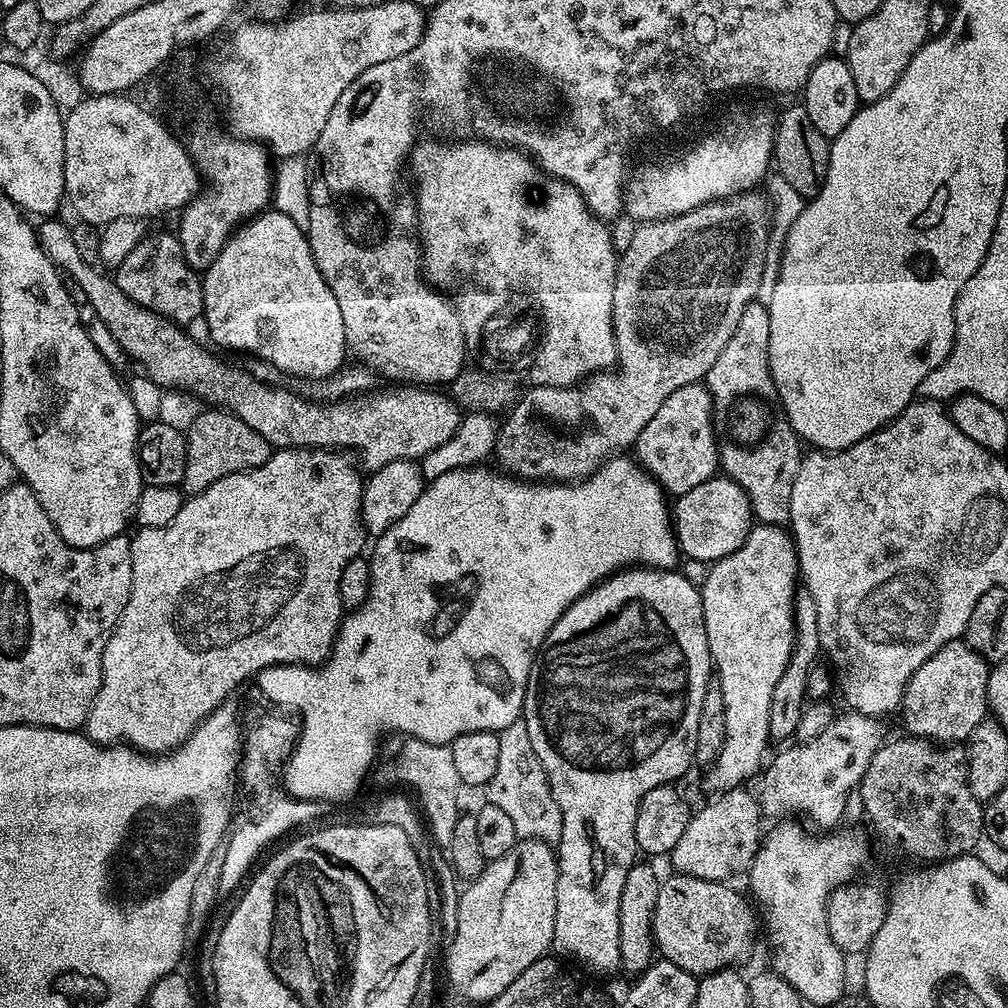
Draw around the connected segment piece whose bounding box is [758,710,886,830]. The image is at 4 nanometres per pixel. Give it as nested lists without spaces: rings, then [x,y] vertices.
[[[851,710],[845,711],[845,716],[837,715],[830,722],[830,726],[826,726],[826,731],[823,734],[818,734],[818,738],[813,738],[811,742],[802,742],[801,744],[797,744],[795,742],[789,743],[787,746],[789,748],[784,748],[780,753],[777,754],[776,757],[769,759],[767,761],[766,767],[759,773],[758,781],[760,780],[760,792],[758,791],[758,799],[760,801],[760,810],[761,813],[765,817],[768,816],[780,816],[776,818],[804,818],[800,816],[809,816],[810,819],[813,820],[814,823],[817,824],[817,829],[820,830],[832,830],[836,823],[839,822],[840,819],[844,816],[844,811],[848,808],[848,799],[853,799],[854,793],[860,786],[860,779],[866,774],[866,768],[870,764],[871,759],[874,758],[875,752],[880,748],[882,744],[885,743],[886,736],[884,736],[884,728],[879,719],[874,716],[867,716],[866,714],[862,714],[861,712],[853,712]]]

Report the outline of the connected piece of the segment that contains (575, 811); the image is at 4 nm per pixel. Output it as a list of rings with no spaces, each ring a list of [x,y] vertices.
[[[633,566],[625,571],[618,572],[616,575],[608,577],[608,579],[600,581],[600,583],[597,584],[596,587],[590,589],[585,596],[575,600],[562,614],[562,618],[558,618],[558,622],[554,622],[550,634],[544,639],[543,648],[540,649],[536,657],[536,663],[532,666],[532,672],[528,675],[528,685],[526,686],[526,694],[524,695],[522,719],[526,722],[526,730],[530,730],[530,746],[534,746],[534,754],[538,754],[538,762],[542,762],[544,777],[548,780],[548,785],[552,791],[554,802],[558,805],[562,814],[562,834],[558,841],[558,863],[560,865],[560,873],[558,874],[558,890],[556,891],[554,938],[552,939],[551,951],[555,953],[557,957],[563,958],[565,961],[573,960],[574,963],[581,964],[582,967],[589,968],[592,972],[612,972],[614,970],[617,971],[617,969],[620,968],[620,951],[618,950],[618,902],[622,902],[622,885],[626,883],[626,874],[630,874],[632,865],[637,863],[638,860],[636,835],[634,834],[634,822],[638,818],[638,806],[642,802],[642,798],[646,798],[646,794],[650,794],[650,790],[654,790],[654,786],[662,786],[663,784],[675,785],[677,782],[680,782],[676,780],[682,779],[683,776],[687,774],[688,767],[693,767],[694,764],[694,741],[698,738],[698,714],[702,714],[702,698],[706,698],[706,690],[714,676],[714,665],[712,663],[712,655],[710,654],[708,639],[706,638],[704,607],[702,606],[700,593],[701,589],[697,587],[697,585],[695,588],[695,586],[680,573],[680,570],[661,570],[659,568]]]

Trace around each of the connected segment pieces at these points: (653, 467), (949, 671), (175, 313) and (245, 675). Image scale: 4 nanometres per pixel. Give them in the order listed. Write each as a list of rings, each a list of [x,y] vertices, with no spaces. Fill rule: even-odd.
[[[703,383],[682,386],[662,402],[658,414],[646,422],[634,445],[634,456],[641,468],[659,482],[669,497],[694,490],[720,468],[720,445],[712,423],[712,395]],[[636,452],[636,453],[635,453]]]
[[[963,639],[946,642],[910,678],[900,702],[898,717],[909,736],[931,740],[940,746],[959,745],[989,715],[989,661],[982,659]]]
[[[156,232],[153,236],[152,233],[145,235],[144,240],[142,242],[138,242],[138,246],[134,246],[134,250],[130,250],[130,254],[126,254],[126,262],[122,262],[114,269],[114,279],[117,286],[122,290],[122,294],[126,294],[126,298],[128,300],[133,300],[133,302],[140,308],[145,308],[154,314],[163,316],[165,320],[170,320],[172,323],[179,324],[181,326],[188,326],[188,323],[190,323],[191,320],[199,321],[201,319],[204,310],[204,286],[201,277],[198,275],[197,269],[190,267],[190,265],[188,265],[188,260],[184,257],[184,248],[180,244],[179,235],[172,233],[171,236],[168,232]]]
[[[281,448],[273,451],[272,457],[262,466],[252,468],[248,472],[230,474],[214,482],[214,486],[189,495],[182,510],[178,510],[176,517],[166,526],[140,528],[137,536],[131,537],[130,598],[102,654],[102,686],[94,698],[86,725],[89,740],[105,746],[128,745],[145,754],[174,752],[215,708],[220,707],[226,697],[241,686],[247,685],[263,668],[273,668],[275,664],[319,666],[331,656],[342,619],[338,578],[342,578],[346,562],[365,551],[364,536],[366,537],[364,521],[360,518],[365,477],[360,476],[361,469],[355,463],[352,465],[344,456],[347,455],[343,451],[327,448]]]

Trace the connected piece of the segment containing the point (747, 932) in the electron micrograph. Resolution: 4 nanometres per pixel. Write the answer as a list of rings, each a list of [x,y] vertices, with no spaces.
[[[672,874],[669,880],[661,879],[658,902],[654,902],[654,918],[652,919],[655,951],[663,959],[674,962],[674,966],[682,966],[682,970],[686,970],[697,978],[719,972],[721,968],[740,966],[736,964],[742,963],[752,952],[752,943],[756,940],[756,928],[758,932],[758,916],[746,896],[744,901],[742,893],[728,887],[732,886],[718,880],[703,880],[679,874]]]

